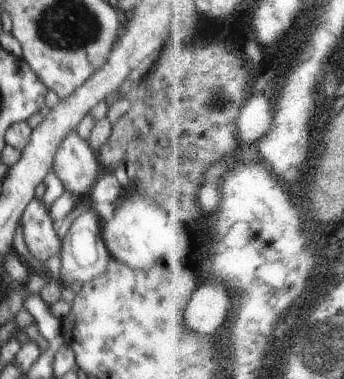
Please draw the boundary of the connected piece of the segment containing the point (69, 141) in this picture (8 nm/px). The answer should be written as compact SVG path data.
M76 131L62 139L56 155L53 170L66 191L87 198L92 185L99 178L102 167L90 144Z

